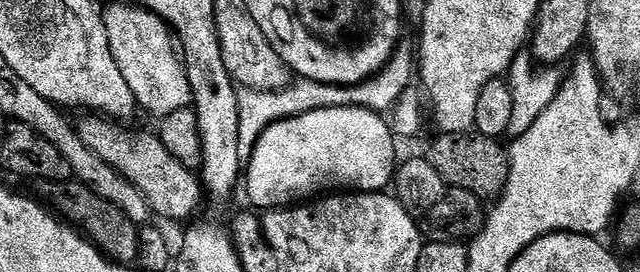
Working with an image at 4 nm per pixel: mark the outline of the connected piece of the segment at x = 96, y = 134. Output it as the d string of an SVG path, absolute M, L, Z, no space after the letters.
M83 116L77 122L79 139L105 164L112 166L121 176L125 176L145 196L151 206L152 215L172 218L175 222L183 222L191 218L199 210L205 199L202 181L196 171L185 168L181 160L177 160L165 148L158 133L146 134L143 130L126 130L126 125L107 116Z

